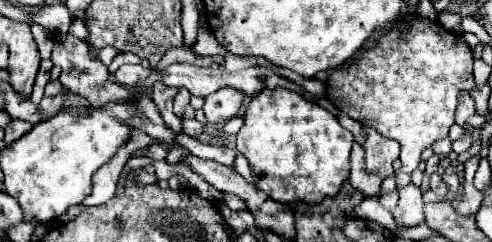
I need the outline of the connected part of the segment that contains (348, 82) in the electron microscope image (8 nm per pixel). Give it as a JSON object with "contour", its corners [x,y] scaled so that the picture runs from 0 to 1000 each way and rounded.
{"contour":[[[831,66],[827,91],[835,107],[823,165],[807,149],[815,116],[807,99],[722,256],[673,289],[665,405],[717,496],[758,521],[774,562],[803,570],[815,595],[819,694],[803,719],[811,843],[799,901],[815,934],[843,934],[860,917],[860,818],[856,785],[835,760],[835,711],[852,686],[856,628],[913,554],[933,397],[941,372],[957,372],[965,339],[961,223],[937,149],[864,74]]]}

